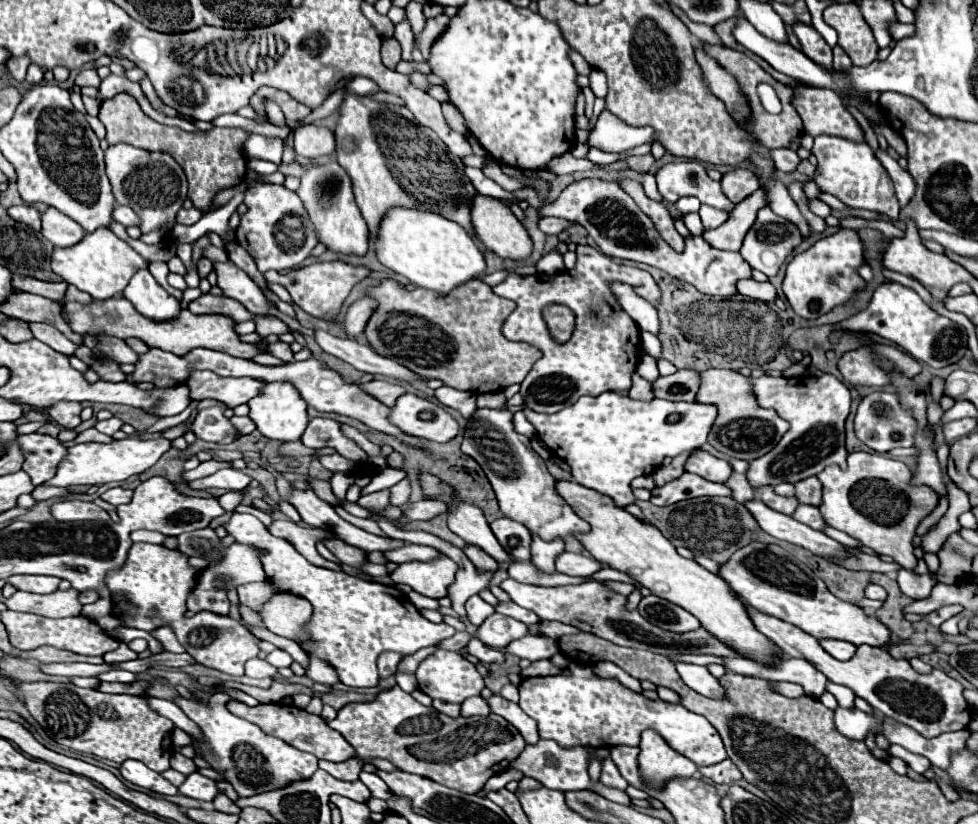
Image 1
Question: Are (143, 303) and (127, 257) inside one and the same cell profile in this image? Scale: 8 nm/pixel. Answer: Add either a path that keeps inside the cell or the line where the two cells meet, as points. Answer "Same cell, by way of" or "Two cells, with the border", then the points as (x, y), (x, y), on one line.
Two cells, with the border (122, 295), (122, 291), (128, 286), (130, 279), (140, 269), (148, 268), (157, 283), (169, 295), (175, 297), (177, 301), (181, 301)

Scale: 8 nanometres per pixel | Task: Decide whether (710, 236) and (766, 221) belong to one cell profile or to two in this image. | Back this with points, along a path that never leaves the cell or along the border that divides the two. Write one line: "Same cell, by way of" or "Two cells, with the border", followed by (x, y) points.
Two cells, with the border (740, 252), (746, 233), (748, 233), (748, 231), (752, 228), (752, 225), (756, 220), (757, 212), (761, 208), (764, 208), (767, 204)

